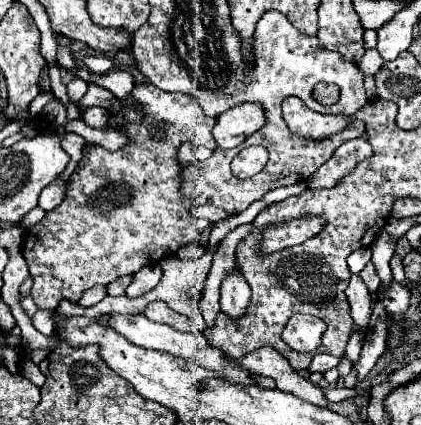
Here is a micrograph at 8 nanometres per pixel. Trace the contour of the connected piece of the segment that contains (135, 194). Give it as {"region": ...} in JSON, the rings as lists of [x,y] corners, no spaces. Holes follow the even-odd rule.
{"region":[[[151,83],[135,85],[131,97],[123,99],[121,105],[139,105],[137,109],[143,117],[141,121],[129,121],[121,113],[111,113],[109,125],[121,128],[129,139],[127,147],[119,151],[107,151],[97,145],[85,145],[83,161],[77,165],[77,171],[69,177],[67,195],[63,203],[53,211],[47,211],[45,217],[37,225],[33,225],[33,229],[25,231],[23,257],[33,277],[31,297],[39,309],[53,311],[59,307],[63,299],[77,303],[89,287],[109,285],[111,281],[123,275],[137,273],[145,265],[173,257],[177,249],[193,243],[199,237],[199,231],[193,225],[191,201],[187,201],[181,195],[181,169],[177,165],[177,147],[189,141],[193,143],[193,147],[205,145],[209,149],[215,149],[217,143],[211,135],[215,119],[207,117],[191,95],[159,91]],[[155,129],[163,131],[163,137],[159,141],[155,139]]]}

